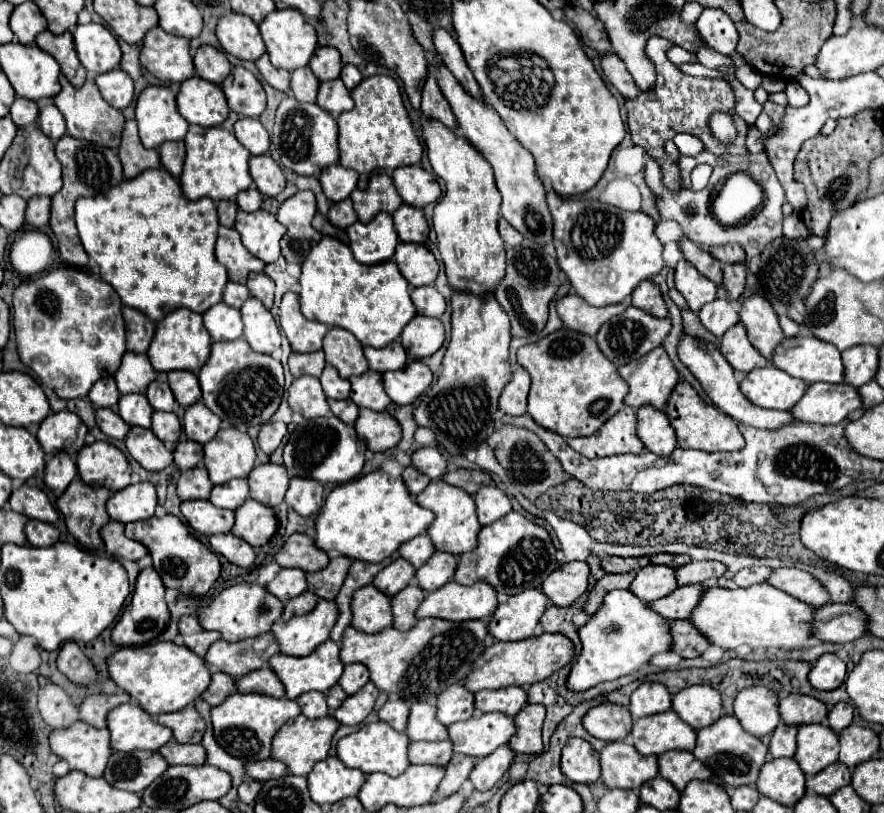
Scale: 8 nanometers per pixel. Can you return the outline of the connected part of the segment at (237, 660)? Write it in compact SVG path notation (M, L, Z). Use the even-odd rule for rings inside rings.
M266 632L264 636L256 636L252 640L240 640L236 644L216 640L210 646L204 660L212 670L240 678L248 672L264 668L276 652L278 652L276 638L272 636L272 632Z

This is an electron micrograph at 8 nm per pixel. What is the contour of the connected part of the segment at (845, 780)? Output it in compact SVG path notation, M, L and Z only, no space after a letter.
M834 762L806 780L806 788L820 796L830 796L846 784L850 784L850 770L842 762Z

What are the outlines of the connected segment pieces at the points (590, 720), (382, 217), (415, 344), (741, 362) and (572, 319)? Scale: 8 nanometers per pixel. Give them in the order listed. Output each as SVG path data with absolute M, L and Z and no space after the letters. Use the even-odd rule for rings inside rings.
M610 702L590 708L582 722L588 734L592 734L594 738L606 740L606 742L624 740L632 728L630 712L624 706L610 704Z
M380 212L368 224L356 222L346 228L350 238L350 248L360 264L380 264L394 256L398 246L398 234L392 224L392 216Z
M414 316L402 332L402 344L408 354L422 360L432 356L444 344L444 326L438 318Z
M740 322L734 324L732 328L728 328L728 332L722 336L720 352L738 372L750 372L754 368L768 364L766 358L760 356L760 352L756 352L756 348L752 348L748 334L744 332L744 324L740 324Z
M566 294L556 302L558 316L564 324L568 324L572 330L596 336L600 326L610 320L612 316L626 310L626 304L610 304L610 306L590 306L586 300L580 300L576 294Z

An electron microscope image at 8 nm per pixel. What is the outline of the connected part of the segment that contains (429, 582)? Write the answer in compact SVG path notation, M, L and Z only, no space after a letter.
M434 552L432 558L416 570L416 580L420 588L434 592L452 580L452 572L456 572L456 556L450 552Z

